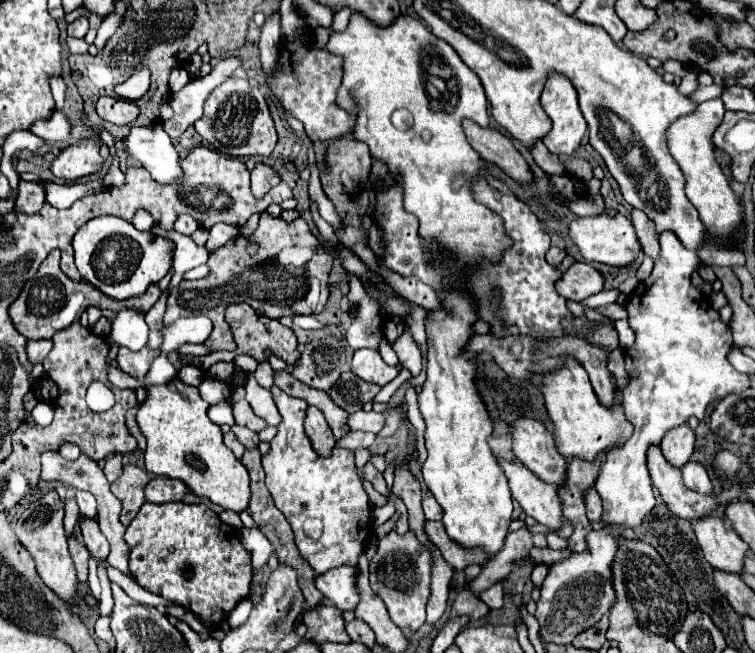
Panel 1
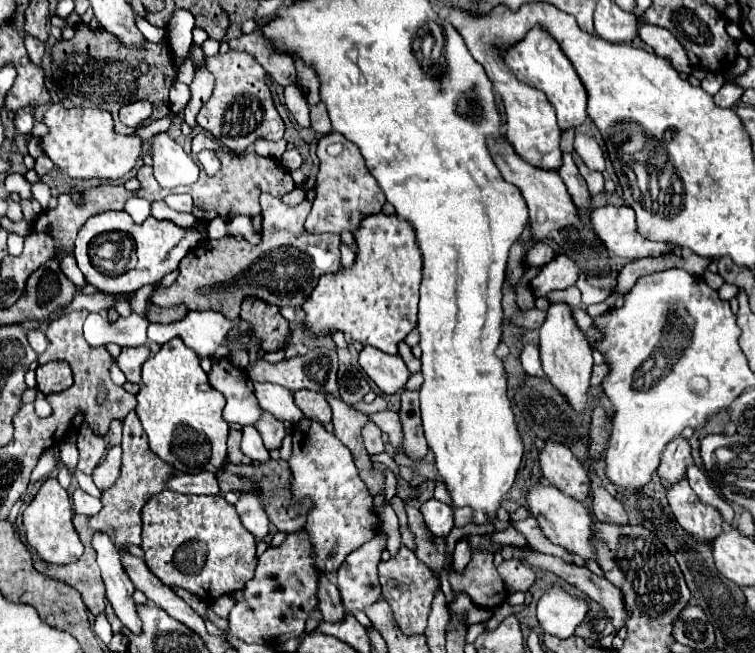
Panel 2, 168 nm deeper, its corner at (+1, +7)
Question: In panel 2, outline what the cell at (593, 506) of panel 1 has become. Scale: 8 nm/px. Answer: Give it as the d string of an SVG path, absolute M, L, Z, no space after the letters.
M596 487L594 493L594 505L592 511L596 515L598 521L606 521L606 523L616 523L616 525L624 525L628 521L624 507L604 489L604 487Z

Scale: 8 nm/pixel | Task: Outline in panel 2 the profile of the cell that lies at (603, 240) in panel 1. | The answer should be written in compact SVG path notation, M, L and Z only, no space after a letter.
M604 205L590 211L590 229L606 249L622 259L658 257L668 251L664 243L652 243L636 231L634 209L628 205Z

